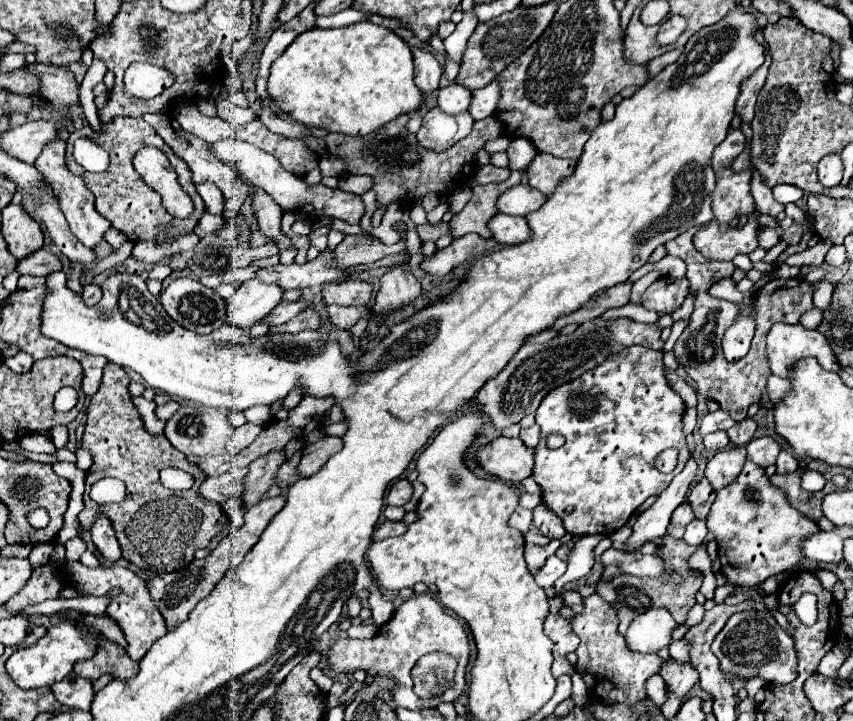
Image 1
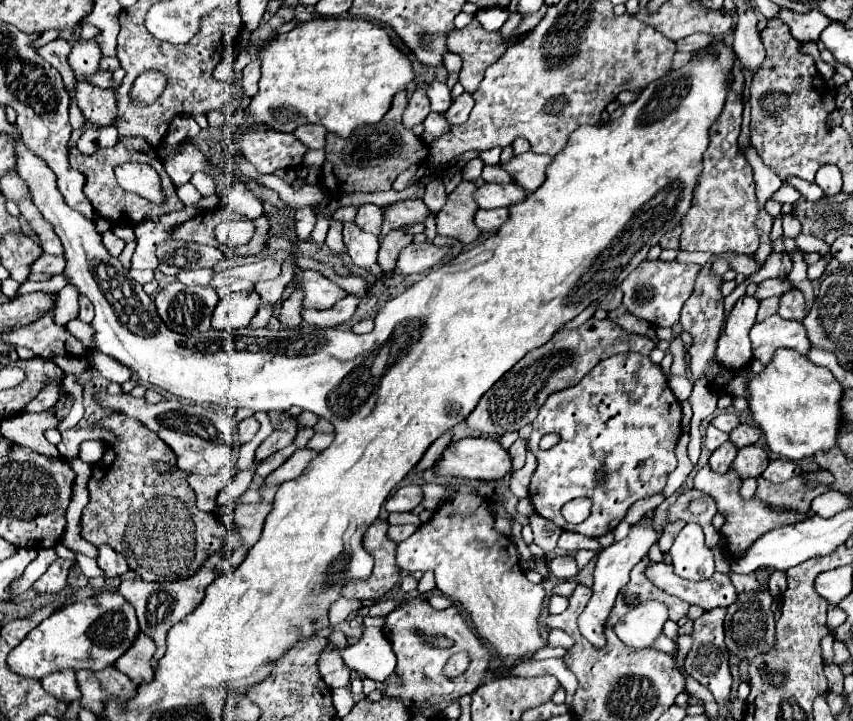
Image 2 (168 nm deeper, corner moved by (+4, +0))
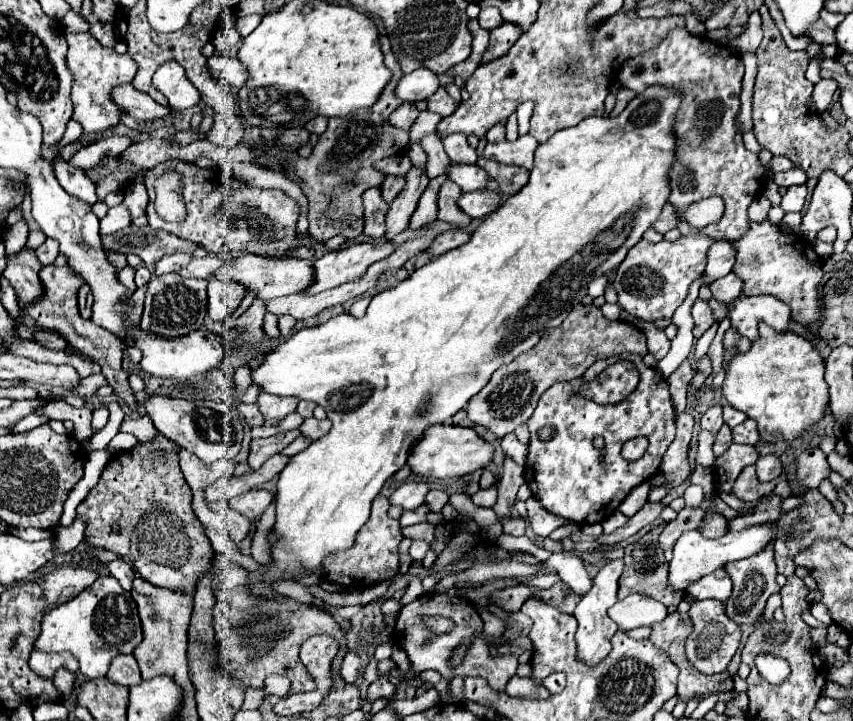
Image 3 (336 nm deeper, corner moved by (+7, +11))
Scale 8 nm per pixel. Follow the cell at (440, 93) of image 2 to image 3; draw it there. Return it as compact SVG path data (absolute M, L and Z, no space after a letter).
M418 68L410 74L406 74L398 86L396 86L396 96L400 100L426 100L440 88L438 74L428 72L426 68Z

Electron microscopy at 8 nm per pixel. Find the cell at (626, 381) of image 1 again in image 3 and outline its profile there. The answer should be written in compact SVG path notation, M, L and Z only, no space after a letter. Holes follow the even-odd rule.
M624 352L624 360L636 364L640 372L638 388L618 404L596 404L580 394L580 388L586 382L592 382L606 366L618 362L622 356L610 356L608 360L598 360L584 372L580 380L558 382L550 386L542 396L540 402L530 416L528 430L530 430L530 444L528 444L528 462L526 462L526 484L532 490L532 496L554 516L568 520L574 524L596 524L606 520L610 514L616 512L620 502L628 496L632 488L650 480L658 470L660 462L666 454L666 448L674 440L676 430L676 410L672 406L672 396L668 392L668 384L662 374L642 362L640 356ZM544 426L552 426L554 434L550 440L542 440L538 430ZM596 436L604 438L604 450L596 450L592 440ZM638 436L646 436L650 446L646 454L636 460L628 462L622 458L620 448L628 440Z

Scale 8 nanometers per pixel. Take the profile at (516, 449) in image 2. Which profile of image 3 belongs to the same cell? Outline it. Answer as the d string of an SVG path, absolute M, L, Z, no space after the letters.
M510 456L504 458L504 472L498 480L498 502L494 504L494 512L498 518L510 516L510 506L516 500L518 488L524 484L524 468L520 468Z

